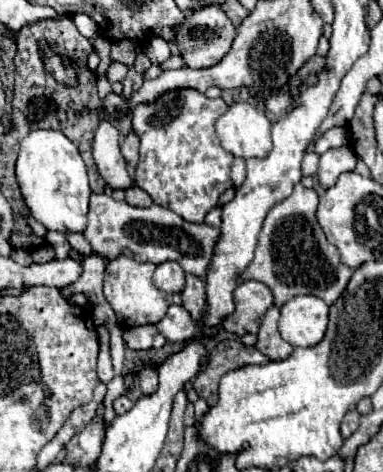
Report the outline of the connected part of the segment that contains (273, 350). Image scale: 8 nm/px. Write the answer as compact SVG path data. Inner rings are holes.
M269 308L259 328L259 342L255 344L259 352L263 352L269 360L275 362L285 360L293 352L293 346L279 336L277 320L279 320L279 308Z

